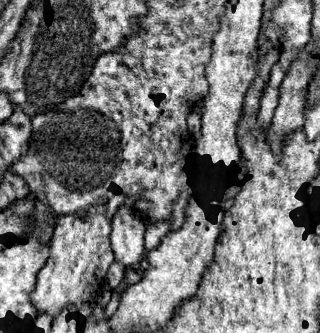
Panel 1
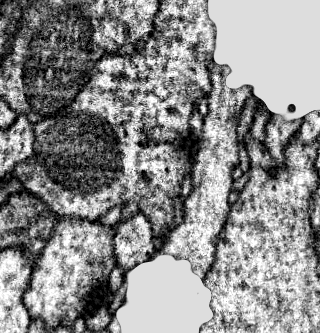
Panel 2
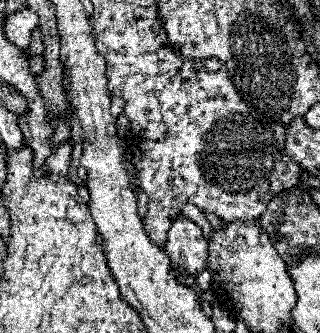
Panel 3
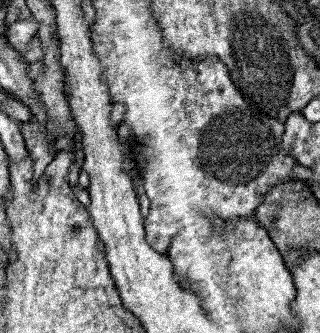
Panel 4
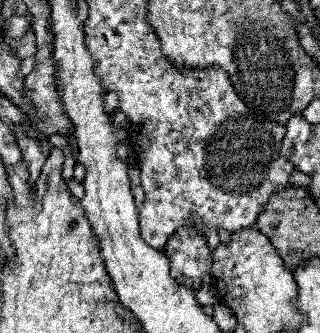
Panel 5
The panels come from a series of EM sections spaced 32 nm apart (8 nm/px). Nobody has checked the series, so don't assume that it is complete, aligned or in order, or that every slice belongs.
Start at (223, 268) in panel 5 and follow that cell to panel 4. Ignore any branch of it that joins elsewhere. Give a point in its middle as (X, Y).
(247, 271)

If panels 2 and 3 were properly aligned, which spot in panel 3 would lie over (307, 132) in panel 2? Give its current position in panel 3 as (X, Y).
(12, 132)

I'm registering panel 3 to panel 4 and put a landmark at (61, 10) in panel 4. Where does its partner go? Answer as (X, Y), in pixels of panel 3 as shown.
(59, 4)

